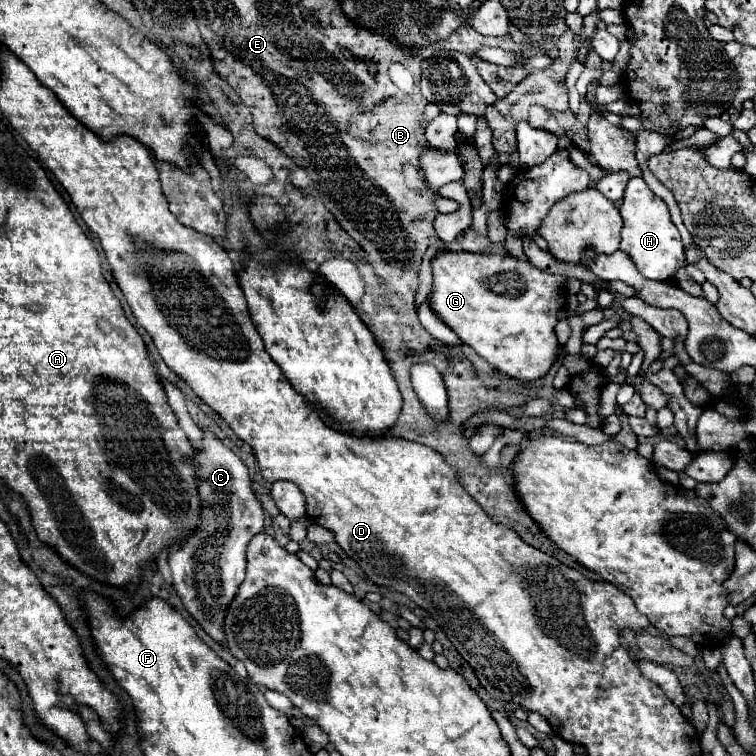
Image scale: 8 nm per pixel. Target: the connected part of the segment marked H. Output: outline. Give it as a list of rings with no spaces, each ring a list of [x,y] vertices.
[[[607,173],[599,181],[595,181],[595,189],[601,191],[607,199],[621,199],[624,193],[623,203],[619,209],[625,223],[621,243],[625,245],[625,253],[633,257],[641,275],[645,275],[647,279],[671,279],[675,270],[686,260],[681,235],[675,223],[671,221],[667,205],[647,187],[643,177],[633,177],[631,181],[629,179],[629,173]]]

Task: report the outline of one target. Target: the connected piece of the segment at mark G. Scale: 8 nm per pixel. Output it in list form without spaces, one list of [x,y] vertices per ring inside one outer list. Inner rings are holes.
[[[441,251],[437,253],[433,259],[431,259],[431,271],[433,271],[433,287],[431,287],[431,293],[429,293],[429,305],[433,309],[433,313],[437,313],[437,317],[447,325],[451,327],[459,339],[469,345],[471,349],[477,351],[477,355],[481,355],[493,369],[509,375],[509,377],[515,377],[515,379],[521,379],[521,381],[531,381],[531,379],[539,379],[543,377],[551,363],[557,359],[557,337],[555,337],[555,323],[559,321],[557,317],[557,311],[565,305],[565,277],[563,275],[549,275],[549,273],[543,273],[539,271],[537,267],[533,267],[531,263],[525,263],[525,261],[519,261],[511,255],[483,255],[483,253],[469,253],[469,251]]]

